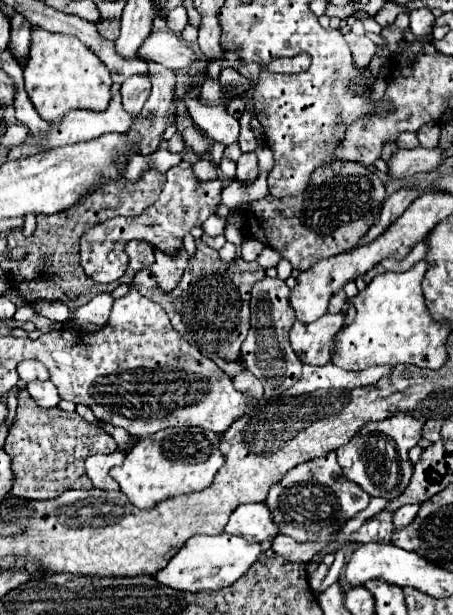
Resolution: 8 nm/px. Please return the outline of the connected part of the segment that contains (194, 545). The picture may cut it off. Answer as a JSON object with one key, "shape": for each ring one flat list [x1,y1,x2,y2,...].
{"shape":[[217,534,217,536,193,536,171,560,169,560,169,564,163,568,163,570,159,570,157,574,153,574,153,576,157,576,157,580,161,582,161,584,165,584,165,586,169,586,169,588,177,588,177,590,187,590,187,592,201,592,201,590,221,590,221,588,225,588,225,586,231,586,235,580,239,580,257,560,259,560,259,556,263,554,263,548,261,548,261,544,259,542,247,542,245,538,239,538,239,536,231,536,231,534]]}

